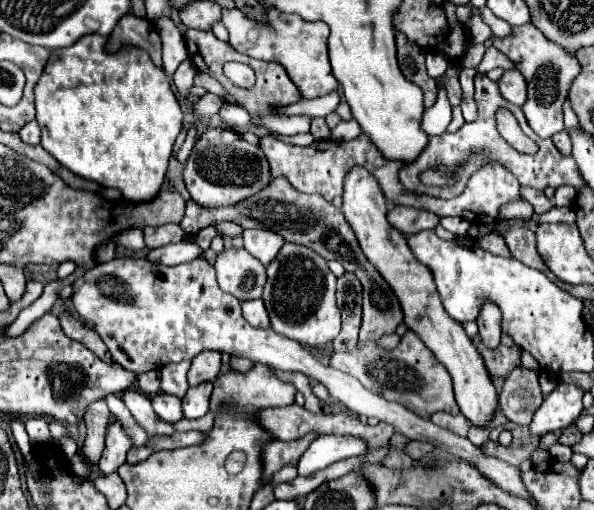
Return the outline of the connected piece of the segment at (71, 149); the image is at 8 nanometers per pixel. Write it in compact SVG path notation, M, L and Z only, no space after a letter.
M98 34L82 36L70 48L52 52L36 94L36 120L42 128L42 148L50 152L64 168L76 176L98 182L104 188L116 188L130 200L152 200L162 188L172 146L182 130L182 110L162 68L156 68L150 56L140 48L122 48L116 54L104 50L106 38Z

